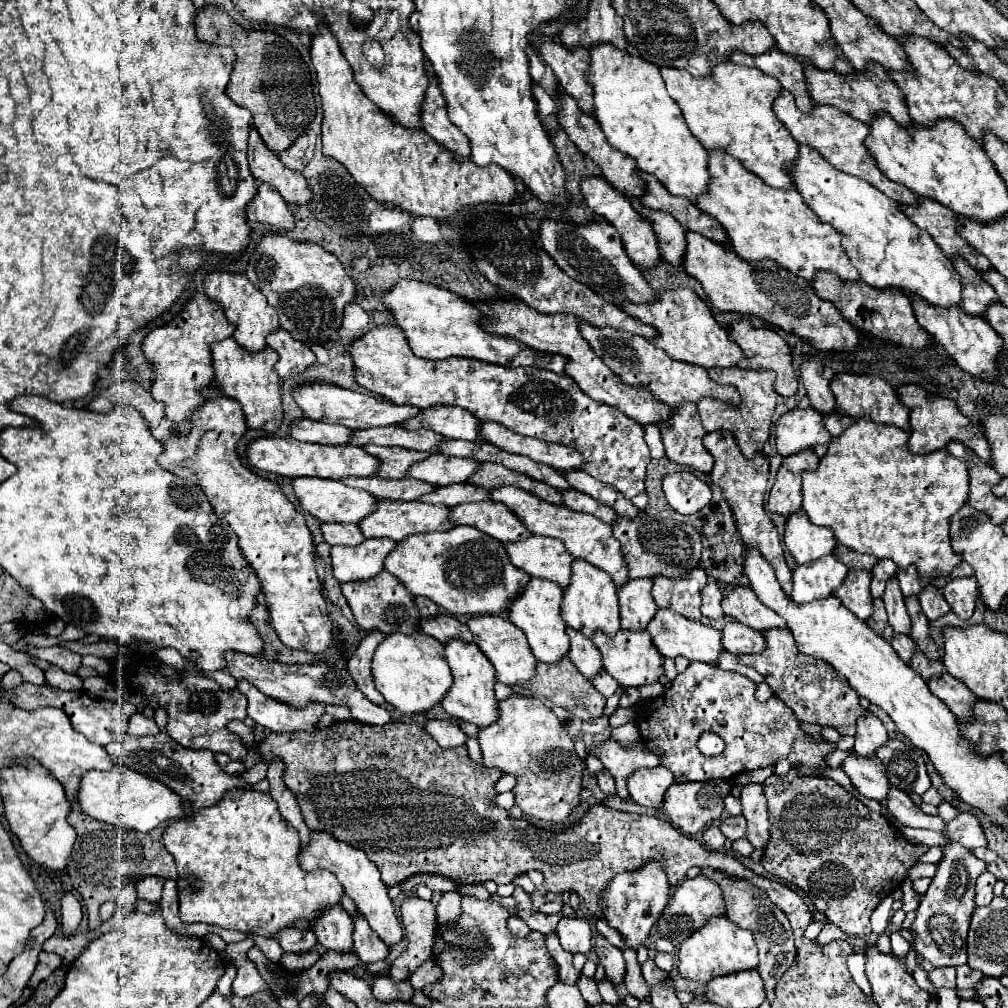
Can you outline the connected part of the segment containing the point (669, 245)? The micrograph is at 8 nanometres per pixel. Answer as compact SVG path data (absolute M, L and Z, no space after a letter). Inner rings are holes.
M631 199L631 203L633 203L633 209L641 217L645 217L653 223L653 231L659 239L663 259L671 261L673 265L681 265L683 263L683 251L685 251L685 229L683 229L683 225L671 213L645 209L639 199Z

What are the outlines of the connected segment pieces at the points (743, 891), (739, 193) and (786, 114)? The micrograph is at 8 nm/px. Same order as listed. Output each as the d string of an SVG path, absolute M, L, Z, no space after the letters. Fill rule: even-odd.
M703 869L703 875L709 877L711 881L717 881L717 885L721 887L727 917L735 925L739 925L741 929L753 931L755 943L757 943L757 949L759 949L757 971L761 975L781 975L781 973L785 973L785 969L791 967L791 963L795 959L795 953L797 953L795 943L793 943L793 929L789 925L787 915L781 913L781 909L777 905L773 905L769 901L769 897L759 887L751 885L751 881L747 881L747 879L731 877L731 875L725 875L725 873L715 871L715 869Z
M711 149L709 151L709 185L707 191L697 197L697 207L713 217L723 225L727 237L731 239L733 249L745 257L747 261L759 261L759 259L775 259L781 263L781 267L787 267L793 275L805 277L811 281L815 277L815 271L833 271L837 273L843 281L857 281L859 273L853 269L849 257L845 255L845 249L841 247L841 235L829 225L821 223L819 217L803 205L801 195L795 189L773 189L765 185L755 173L747 171L739 159L731 157L723 149Z
M781 89L781 93L775 99L773 109L775 109L779 121L785 123L785 127L789 129L789 133L793 135L793 139L797 143L803 143L803 145L809 145L809 147L817 149L819 153L823 153L823 157L833 167L845 171L847 175L855 175L855 177L871 183L873 187L877 187L879 191L883 191L887 197L891 197L893 201L901 203L901 205L917 205L917 195L913 191L889 181L877 169L873 157L869 157L869 153L865 149L865 137L869 133L869 125L865 125L861 121L855 121L851 115L847 115L847 113L843 113L837 107L831 107L831 105L815 105L811 113L801 113L795 107L793 93L789 93L787 89Z

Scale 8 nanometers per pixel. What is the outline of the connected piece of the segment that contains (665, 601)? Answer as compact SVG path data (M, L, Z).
M693 569L687 577L653 577L653 599L657 607L669 607L691 621L701 619L701 587L705 587L707 575L701 569Z

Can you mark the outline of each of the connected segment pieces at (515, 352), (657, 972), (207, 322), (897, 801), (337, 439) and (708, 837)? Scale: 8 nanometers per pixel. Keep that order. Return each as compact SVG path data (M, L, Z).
M401 279L397 281L389 291L385 291L381 295L381 301L383 305L393 313L395 317L395 325L401 327L401 331L405 333L407 337L407 343L411 347L411 351L417 355L417 357L423 357L423 359L447 359L447 357L471 357L471 359L479 359L479 361L485 361L485 363L497 363L497 365L515 367L545 367L553 373L563 373L563 367L565 367L565 357L561 355L543 355L543 353L537 353L533 349L527 349L525 355L529 355L528 358L523 359L521 352L527 348L526 345L517 341L516 339L497 335L493 333L487 333L485 329L481 329L479 325L479 309L475 309L475 305L471 305L469 301L457 297L453 291L449 289L441 289L437 285L431 285L431 283L423 283L423 281L415 281L415 279Z
M651 957L641 965L641 975L643 975L643 979L647 981L649 987L655 985L655 983L659 983L659 981L663 981L663 979L667 977L667 973L663 973L663 971L655 965L655 961L653 961Z
M195 293L183 309L163 327L153 329L143 339L143 353L153 369L151 395L165 403L165 413L181 433L189 431L189 417L201 403L199 389L207 387L213 379L211 343L233 335L233 325L227 321L219 303L211 301L205 293Z
M889 785L889 795L887 795L887 803L889 803L889 811L895 815L897 821L901 821L903 825L907 827L923 827L923 829L937 829L945 835L943 827L943 819L941 817L931 817L931 815L925 815L913 801L907 793L899 791L897 787Z
M307 417L291 421L289 431L291 431L291 437L297 441L321 443L321 445L347 445L351 437L351 429L345 429L343 425L329 425Z
M711 825L711 827L707 827L707 829L703 831L703 841L705 841L711 849L721 849L723 843L725 843L725 837L723 837L723 833L719 831L719 827Z

